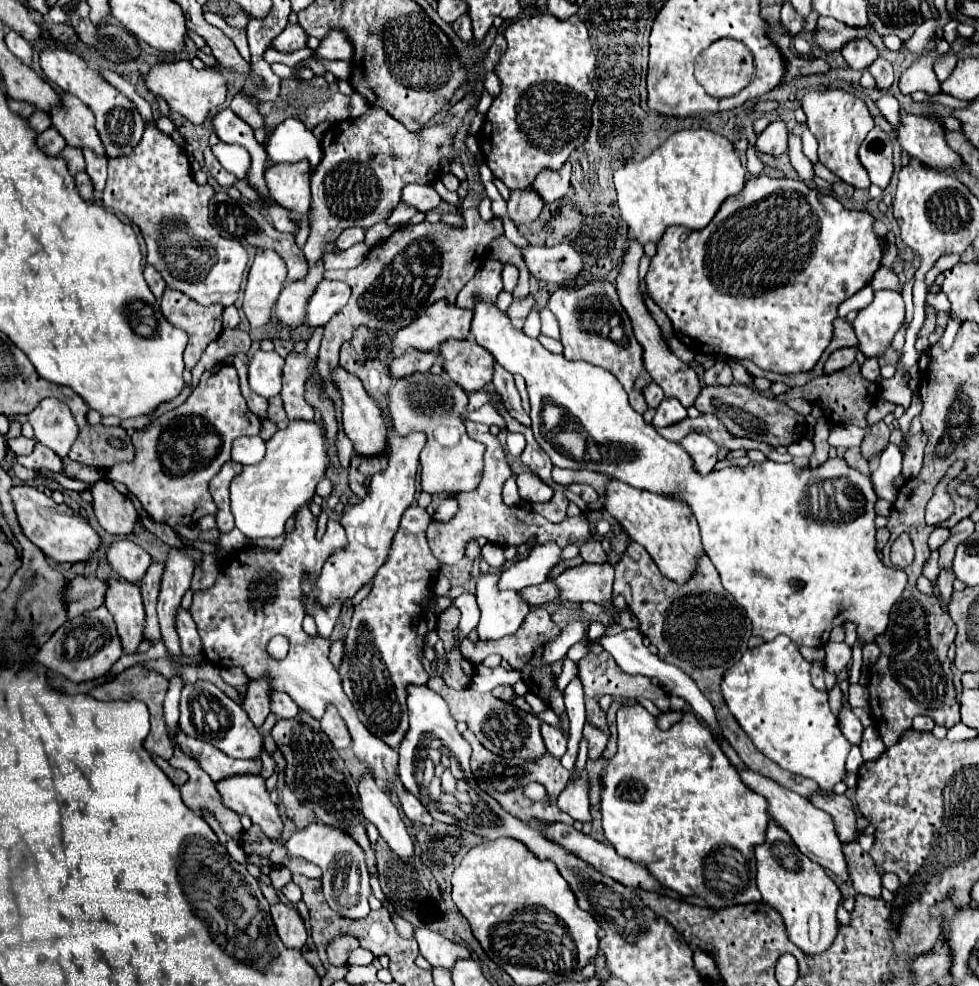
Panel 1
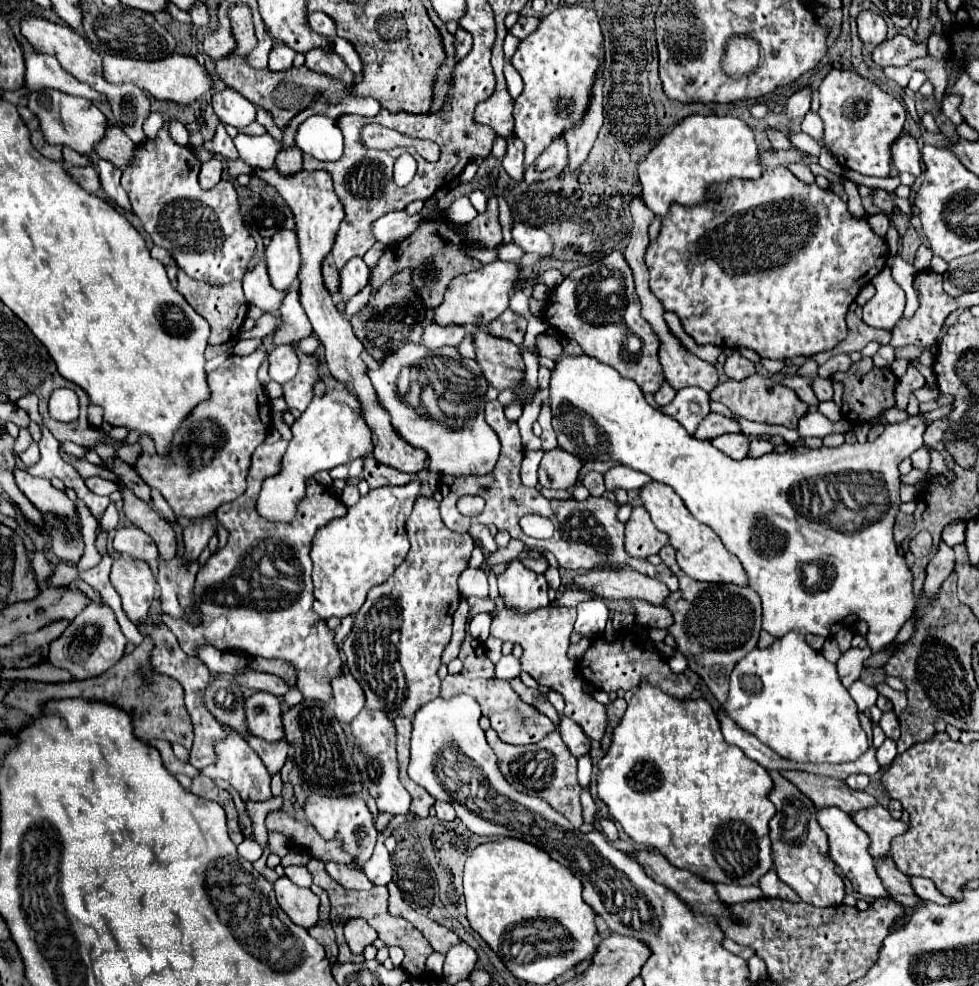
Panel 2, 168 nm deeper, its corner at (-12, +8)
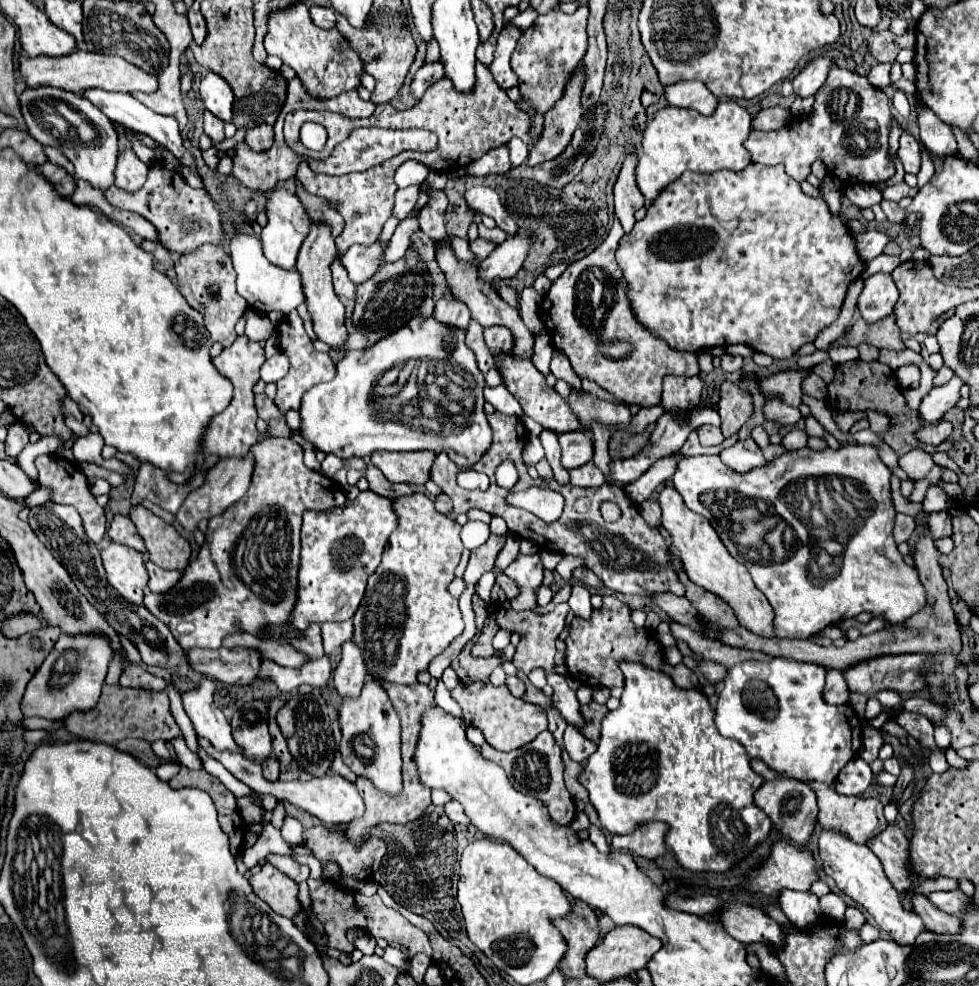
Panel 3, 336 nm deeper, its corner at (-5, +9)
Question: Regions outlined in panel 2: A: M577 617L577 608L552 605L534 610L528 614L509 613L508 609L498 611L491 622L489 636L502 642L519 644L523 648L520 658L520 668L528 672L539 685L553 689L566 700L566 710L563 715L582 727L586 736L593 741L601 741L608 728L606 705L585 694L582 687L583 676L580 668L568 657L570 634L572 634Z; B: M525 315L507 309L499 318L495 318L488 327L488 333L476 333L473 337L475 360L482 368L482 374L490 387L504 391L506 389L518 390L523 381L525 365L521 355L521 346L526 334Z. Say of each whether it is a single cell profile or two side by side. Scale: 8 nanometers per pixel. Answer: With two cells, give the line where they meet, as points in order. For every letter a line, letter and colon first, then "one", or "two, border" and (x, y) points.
A: one
B: two, border (488, 333), (504, 337), (520, 347)

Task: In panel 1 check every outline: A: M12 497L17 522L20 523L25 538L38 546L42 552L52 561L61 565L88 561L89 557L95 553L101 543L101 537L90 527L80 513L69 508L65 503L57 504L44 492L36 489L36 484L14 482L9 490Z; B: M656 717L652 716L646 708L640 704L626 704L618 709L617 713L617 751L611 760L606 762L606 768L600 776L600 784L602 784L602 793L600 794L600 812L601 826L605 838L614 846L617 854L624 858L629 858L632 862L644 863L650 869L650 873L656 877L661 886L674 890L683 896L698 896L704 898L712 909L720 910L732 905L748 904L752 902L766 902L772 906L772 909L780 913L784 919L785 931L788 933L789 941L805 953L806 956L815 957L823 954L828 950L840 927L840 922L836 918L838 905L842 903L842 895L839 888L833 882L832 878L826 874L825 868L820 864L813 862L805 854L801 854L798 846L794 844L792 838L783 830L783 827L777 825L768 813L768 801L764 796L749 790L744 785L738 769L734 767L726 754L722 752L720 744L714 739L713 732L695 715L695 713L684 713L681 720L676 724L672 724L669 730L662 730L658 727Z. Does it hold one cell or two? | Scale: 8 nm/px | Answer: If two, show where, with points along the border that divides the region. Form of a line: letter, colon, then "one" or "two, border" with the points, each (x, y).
A: one
B: two, border (769, 817), (764, 839), (754, 848), (756, 886), (762, 900)

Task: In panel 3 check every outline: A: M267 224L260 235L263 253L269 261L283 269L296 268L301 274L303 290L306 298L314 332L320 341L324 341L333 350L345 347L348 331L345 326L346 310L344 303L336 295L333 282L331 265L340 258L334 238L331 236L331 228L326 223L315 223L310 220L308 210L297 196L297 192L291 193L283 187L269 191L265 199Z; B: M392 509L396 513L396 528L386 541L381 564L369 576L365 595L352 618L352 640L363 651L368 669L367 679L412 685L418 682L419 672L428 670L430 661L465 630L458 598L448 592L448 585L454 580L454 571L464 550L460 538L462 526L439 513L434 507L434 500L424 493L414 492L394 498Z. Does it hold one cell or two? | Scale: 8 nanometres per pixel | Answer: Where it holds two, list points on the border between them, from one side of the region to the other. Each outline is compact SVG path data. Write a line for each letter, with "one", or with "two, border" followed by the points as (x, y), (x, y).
A: two, border (311, 221), (309, 223), (310, 230), (298, 250), (296, 267)
B: one

